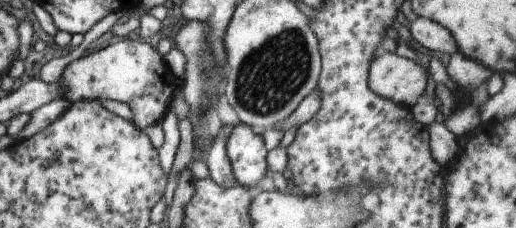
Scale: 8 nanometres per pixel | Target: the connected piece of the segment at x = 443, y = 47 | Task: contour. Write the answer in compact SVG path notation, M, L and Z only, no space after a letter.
M418 16L416 21L411 23L410 31L411 38L432 52L454 55L454 51L458 51L458 49L454 49L454 41L452 41L450 33L431 19Z

